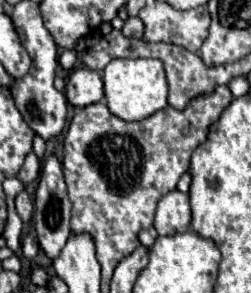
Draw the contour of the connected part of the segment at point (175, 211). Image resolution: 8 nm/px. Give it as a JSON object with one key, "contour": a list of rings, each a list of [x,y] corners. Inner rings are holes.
{"contour":[[[180,190],[168,192],[156,208],[154,230],[158,236],[172,236],[182,234],[190,228],[190,202],[188,196]]]}

